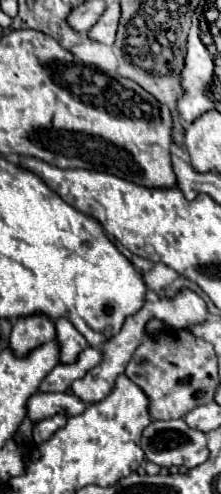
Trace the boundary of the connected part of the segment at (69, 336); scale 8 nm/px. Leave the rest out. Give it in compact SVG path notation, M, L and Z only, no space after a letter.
M59 318L55 322L57 328L57 342L61 344L61 362L69 364L77 360L77 354L87 346L85 336L81 336L81 332L77 332L77 328L67 320L67 318Z

